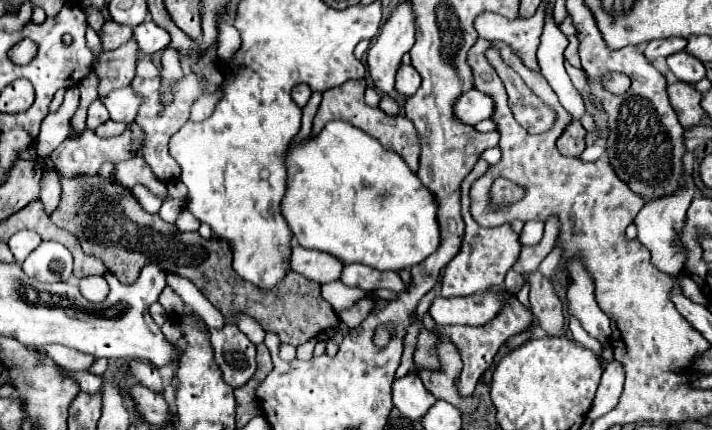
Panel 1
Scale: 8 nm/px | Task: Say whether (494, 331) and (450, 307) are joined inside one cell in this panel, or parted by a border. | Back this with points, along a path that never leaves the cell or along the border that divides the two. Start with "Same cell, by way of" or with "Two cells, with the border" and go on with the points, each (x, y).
Two cells, with the border (438, 327), (450, 325), (487, 325), (487, 322), (494, 321), (502, 313), (502, 309), (515, 296)

